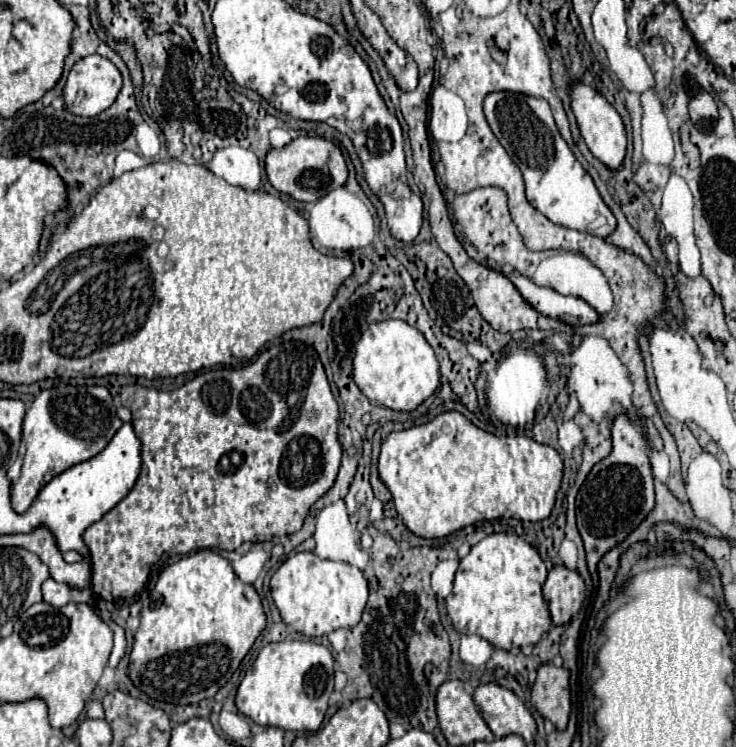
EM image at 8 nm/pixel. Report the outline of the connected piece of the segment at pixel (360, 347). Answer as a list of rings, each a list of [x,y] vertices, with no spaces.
[[[401,319],[371,323],[359,337],[353,357],[353,379],[371,403],[397,411],[413,411],[429,395],[433,395],[441,383],[439,361],[431,345],[425,341],[421,331]]]

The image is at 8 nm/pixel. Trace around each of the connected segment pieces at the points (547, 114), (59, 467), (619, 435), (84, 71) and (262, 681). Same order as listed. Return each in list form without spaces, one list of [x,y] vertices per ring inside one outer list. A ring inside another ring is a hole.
[[[509,91],[489,93],[485,97],[485,117],[499,143],[521,169],[527,187],[527,201],[533,207],[537,207],[553,223],[577,231],[585,231],[589,223],[603,215],[605,229],[601,229],[599,237],[609,237],[615,231],[617,219],[603,203],[591,175],[581,167],[569,145],[557,131],[547,101]]]
[[[57,385],[43,389],[23,419],[23,441],[27,453],[23,457],[21,479],[11,489],[11,503],[17,513],[25,513],[39,491],[59,473],[75,463],[87,461],[101,453],[123,421],[115,415],[111,393],[105,387]]]
[[[623,413],[613,423],[613,451],[589,471],[585,483],[579,489],[577,527],[585,543],[591,577],[597,575],[595,567],[599,559],[619,541],[623,541],[649,515],[653,505],[655,493],[647,441],[641,427],[635,425],[627,413]]]
[[[87,55],[87,57],[79,59],[67,75],[67,83],[63,89],[65,109],[69,109],[71,113],[77,113],[77,115],[83,115],[83,117],[95,117],[97,113],[101,113],[101,111],[109,109],[109,105],[113,105],[113,101],[119,95],[119,89],[121,89],[121,73],[117,71],[117,67],[101,55]],[[77,91],[85,93],[85,99],[79,105],[73,103]]]
[[[311,641],[269,643],[259,651],[251,671],[245,673],[237,689],[235,705],[243,715],[253,719],[257,725],[271,725],[271,727],[279,727],[285,731],[287,729],[289,731],[317,731],[323,723],[329,695],[333,693],[333,673],[327,667],[333,667],[333,657],[331,657],[331,651],[319,643],[311,643]]]

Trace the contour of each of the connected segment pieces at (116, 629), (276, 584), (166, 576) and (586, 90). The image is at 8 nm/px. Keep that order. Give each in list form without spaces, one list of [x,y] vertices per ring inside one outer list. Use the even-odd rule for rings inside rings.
[[[105,619],[105,623],[107,623],[107,625],[113,629],[113,633],[115,633],[113,651],[111,651],[111,657],[109,657],[109,665],[115,669],[117,663],[119,663],[119,659],[125,655],[125,645],[127,645],[127,641],[125,641],[125,631],[123,631],[123,627],[119,627],[113,619]]]
[[[295,553],[289,557],[273,573],[269,585],[285,625],[291,625],[305,637],[323,637],[339,627],[357,625],[367,603],[367,579],[357,567],[319,559],[315,553]]]
[[[200,549],[165,567],[141,607],[141,625],[129,655],[129,677],[147,697],[191,705],[213,697],[235,673],[257,635],[265,629],[265,613],[253,585],[239,581],[233,567],[217,551]]]
[[[581,79],[571,85],[569,97],[571,97],[571,109],[573,109],[573,115],[577,119],[581,137],[585,139],[589,151],[599,161],[603,161],[609,169],[619,169],[621,161],[625,157],[625,149],[627,149],[625,127],[623,127],[623,121],[621,121],[619,113],[609,105],[609,101],[603,95],[599,95],[593,87],[589,87],[587,83],[583,83]]]

